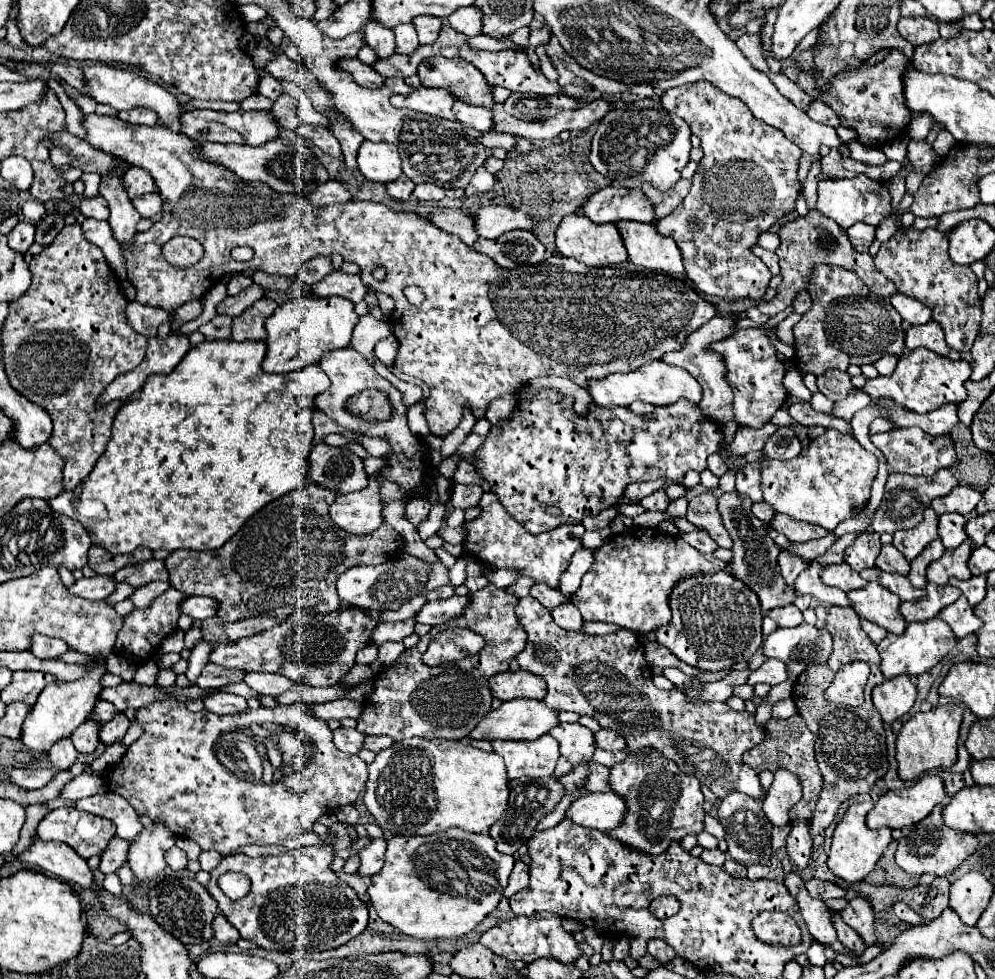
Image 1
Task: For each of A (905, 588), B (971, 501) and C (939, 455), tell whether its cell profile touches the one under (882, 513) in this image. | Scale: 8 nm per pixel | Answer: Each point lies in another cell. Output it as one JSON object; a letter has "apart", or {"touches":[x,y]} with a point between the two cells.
{"A":"apart","B":{"touches":[944,495]},"C":{"touches":[919,475]}}

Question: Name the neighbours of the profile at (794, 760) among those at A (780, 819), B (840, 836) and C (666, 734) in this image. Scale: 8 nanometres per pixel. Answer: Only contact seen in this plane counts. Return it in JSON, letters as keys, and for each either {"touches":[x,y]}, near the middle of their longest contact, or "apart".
{"A":{"touches":[801,786]},"B":"apart","C":{"touches":[750,749]}}

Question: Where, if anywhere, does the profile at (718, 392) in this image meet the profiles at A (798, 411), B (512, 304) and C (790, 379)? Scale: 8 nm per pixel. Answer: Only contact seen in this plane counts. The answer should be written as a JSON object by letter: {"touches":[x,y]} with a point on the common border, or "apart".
{"A":"apart","B":{"touches":[687,336]},"C":"apart"}

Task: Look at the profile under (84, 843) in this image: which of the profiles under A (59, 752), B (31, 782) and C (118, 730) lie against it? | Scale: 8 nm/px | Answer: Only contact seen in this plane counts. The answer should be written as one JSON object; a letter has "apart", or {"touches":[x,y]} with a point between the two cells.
{"A":"apart","B":"apart","C":"apart"}

